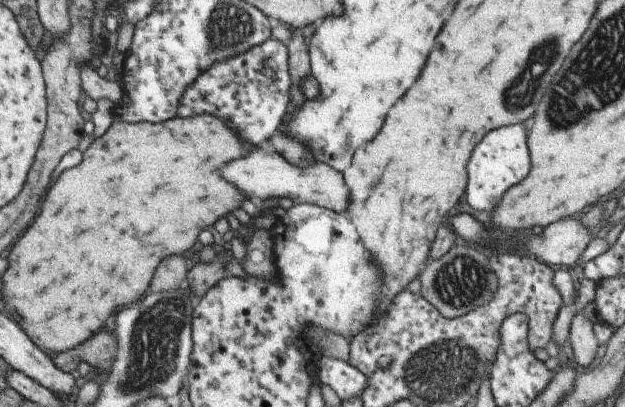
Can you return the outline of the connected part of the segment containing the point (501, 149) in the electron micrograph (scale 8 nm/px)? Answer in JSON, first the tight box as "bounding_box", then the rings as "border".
{"bounding_box":[465,125,529,213],"border":[[[507,125],[491,131],[475,147],[467,165],[467,191],[465,201],[479,211],[493,213],[509,187],[521,183],[529,173],[529,151],[527,151],[527,129],[523,125]]]}

